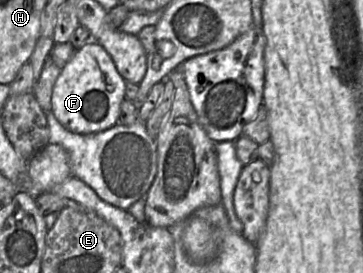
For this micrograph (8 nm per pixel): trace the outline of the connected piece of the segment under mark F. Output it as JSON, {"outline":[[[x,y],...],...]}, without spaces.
{"outline":[[[91,39],[75,50],[60,70],[53,86],[52,112],[59,123],[73,133],[91,134],[106,130],[118,123],[120,105],[125,99],[125,84],[107,51]]]}

